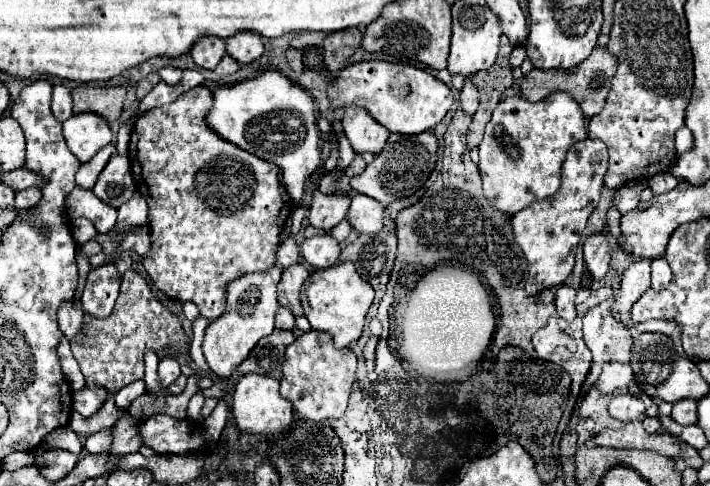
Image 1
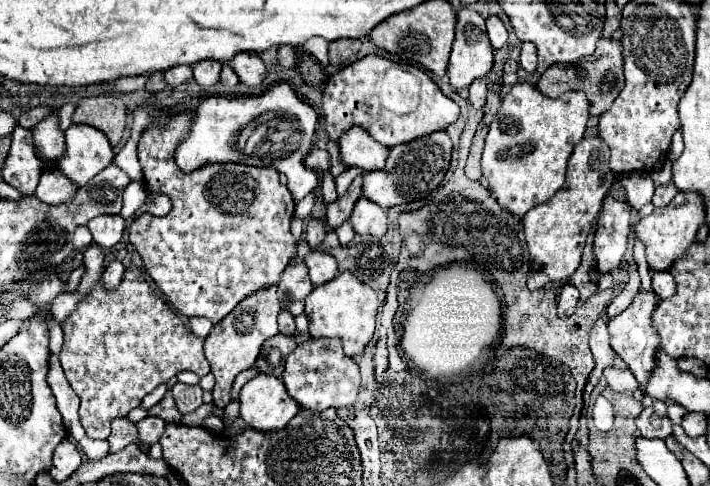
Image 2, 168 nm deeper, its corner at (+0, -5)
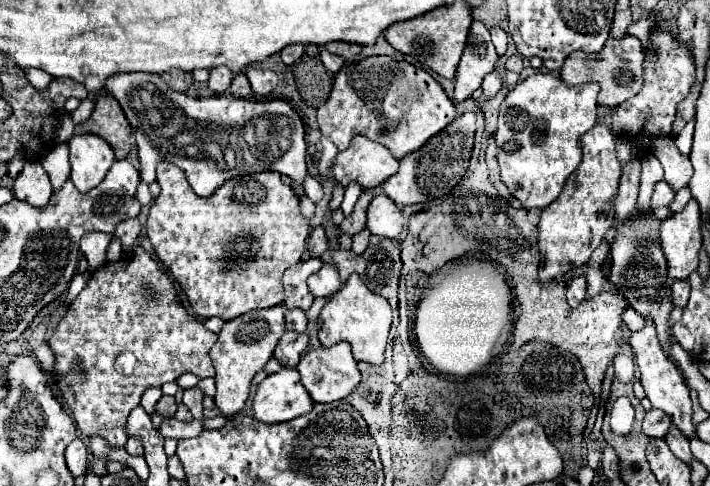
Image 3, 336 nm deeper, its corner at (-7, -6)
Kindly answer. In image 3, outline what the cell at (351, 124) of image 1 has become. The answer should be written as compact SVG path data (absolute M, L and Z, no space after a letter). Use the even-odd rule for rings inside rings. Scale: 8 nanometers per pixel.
M354 138L344 152L338 152L332 170L342 186L356 180L362 188L376 188L398 172L398 160L370 138Z

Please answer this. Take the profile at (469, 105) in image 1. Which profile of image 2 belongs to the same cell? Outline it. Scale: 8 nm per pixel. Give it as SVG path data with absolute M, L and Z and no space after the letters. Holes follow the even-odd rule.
M485 77L475 79L473 85L469 87L469 103L475 109L483 109L485 107L485 97L487 97L487 81L485 81Z

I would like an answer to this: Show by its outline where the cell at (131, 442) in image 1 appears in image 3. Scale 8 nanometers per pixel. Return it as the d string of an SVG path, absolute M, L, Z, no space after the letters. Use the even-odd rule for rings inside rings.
M164 418L164 422L160 424L158 432L164 436L164 438L194 438L202 432L202 424L198 420L192 420L192 422L180 422L176 418Z

